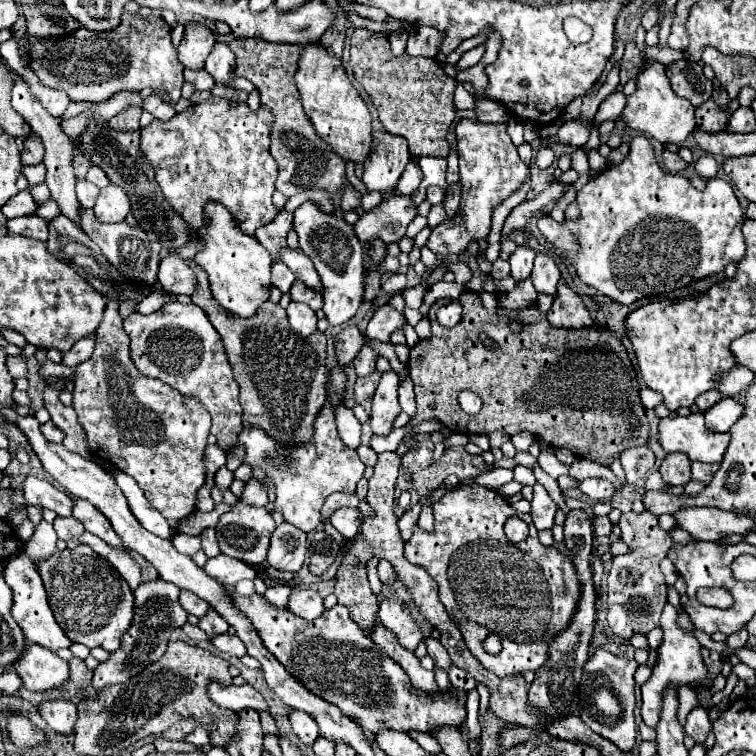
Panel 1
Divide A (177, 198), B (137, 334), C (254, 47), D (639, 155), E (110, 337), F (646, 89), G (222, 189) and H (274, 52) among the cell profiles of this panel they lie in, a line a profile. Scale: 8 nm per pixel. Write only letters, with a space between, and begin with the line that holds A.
A G
B
C H
D
E
F

